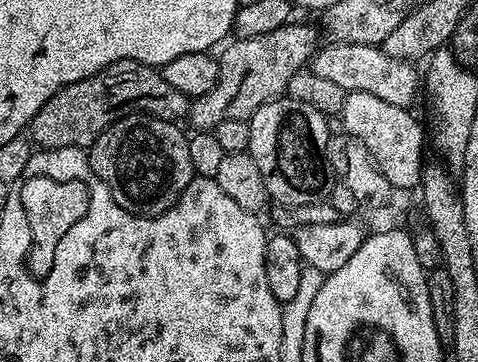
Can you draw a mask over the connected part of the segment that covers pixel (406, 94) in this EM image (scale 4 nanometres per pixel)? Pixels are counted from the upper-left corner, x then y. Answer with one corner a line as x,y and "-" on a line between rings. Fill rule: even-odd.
324,43
316,51
309,61
311,71
319,77
336,86
341,86
344,93
364,92
374,94
376,98
382,98
390,102
392,106
401,106
405,109
412,107
419,88
421,92
421,72
414,63
389,58
389,54
383,52
379,46
357,46
356,44
332,44
-
324,47
324,48
323,48

